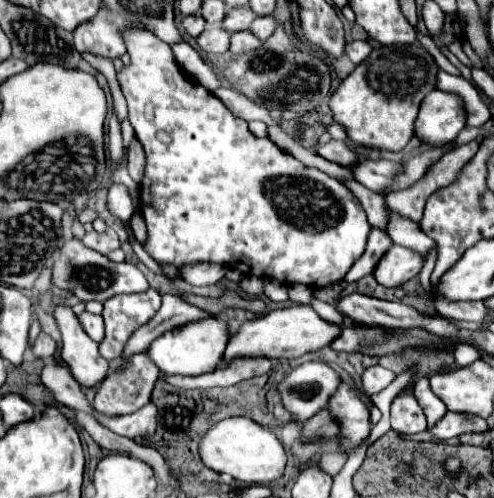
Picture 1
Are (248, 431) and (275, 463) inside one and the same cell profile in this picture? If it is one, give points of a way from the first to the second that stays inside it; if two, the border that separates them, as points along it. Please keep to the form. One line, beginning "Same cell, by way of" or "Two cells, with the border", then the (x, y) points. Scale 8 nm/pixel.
Same cell, by way of (267, 444)

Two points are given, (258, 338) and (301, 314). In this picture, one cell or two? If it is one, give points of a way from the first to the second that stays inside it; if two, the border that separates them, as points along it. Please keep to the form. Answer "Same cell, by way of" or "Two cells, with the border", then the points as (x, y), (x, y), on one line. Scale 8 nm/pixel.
Same cell, by way of (282, 330)

